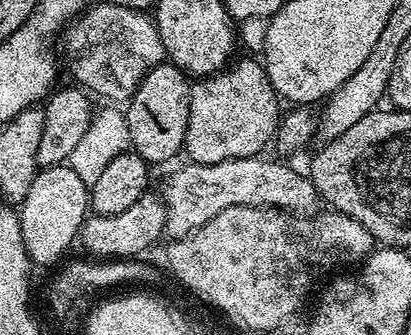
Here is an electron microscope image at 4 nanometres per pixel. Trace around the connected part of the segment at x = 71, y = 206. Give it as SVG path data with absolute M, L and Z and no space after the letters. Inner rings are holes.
M67 163L56 164L52 168L40 168L37 171L34 182L30 182L30 190L26 198L18 206L20 214L20 229L22 230L22 242L28 251L28 259L33 265L52 264L68 247L77 243L82 222L90 212L90 188L89 185L74 174L74 170Z

